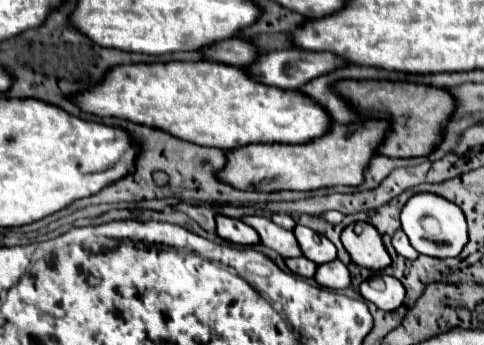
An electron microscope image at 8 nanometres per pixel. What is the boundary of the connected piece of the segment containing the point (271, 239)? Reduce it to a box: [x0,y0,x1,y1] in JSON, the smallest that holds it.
[242,215,302,257]

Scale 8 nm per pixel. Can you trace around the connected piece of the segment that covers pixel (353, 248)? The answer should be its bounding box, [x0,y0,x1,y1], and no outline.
[342,223,390,271]

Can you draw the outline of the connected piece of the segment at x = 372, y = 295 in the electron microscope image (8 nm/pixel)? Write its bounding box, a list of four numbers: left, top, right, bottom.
[360,275,404,311]

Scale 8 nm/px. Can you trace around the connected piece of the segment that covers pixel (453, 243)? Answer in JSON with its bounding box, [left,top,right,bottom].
[400,193,468,259]

